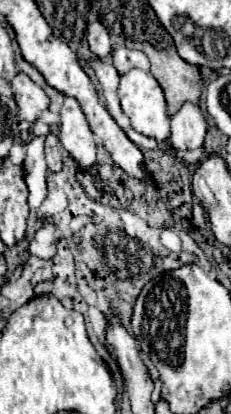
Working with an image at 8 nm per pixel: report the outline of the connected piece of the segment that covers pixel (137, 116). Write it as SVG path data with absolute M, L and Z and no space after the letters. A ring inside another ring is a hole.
M132 69L132 71L124 73L120 77L118 97L120 97L122 111L128 115L134 131L138 131L146 137L152 137L156 141L166 141L170 137L170 117L166 113L164 93L162 93L162 87L158 85L158 81L150 73L144 73L140 69Z

